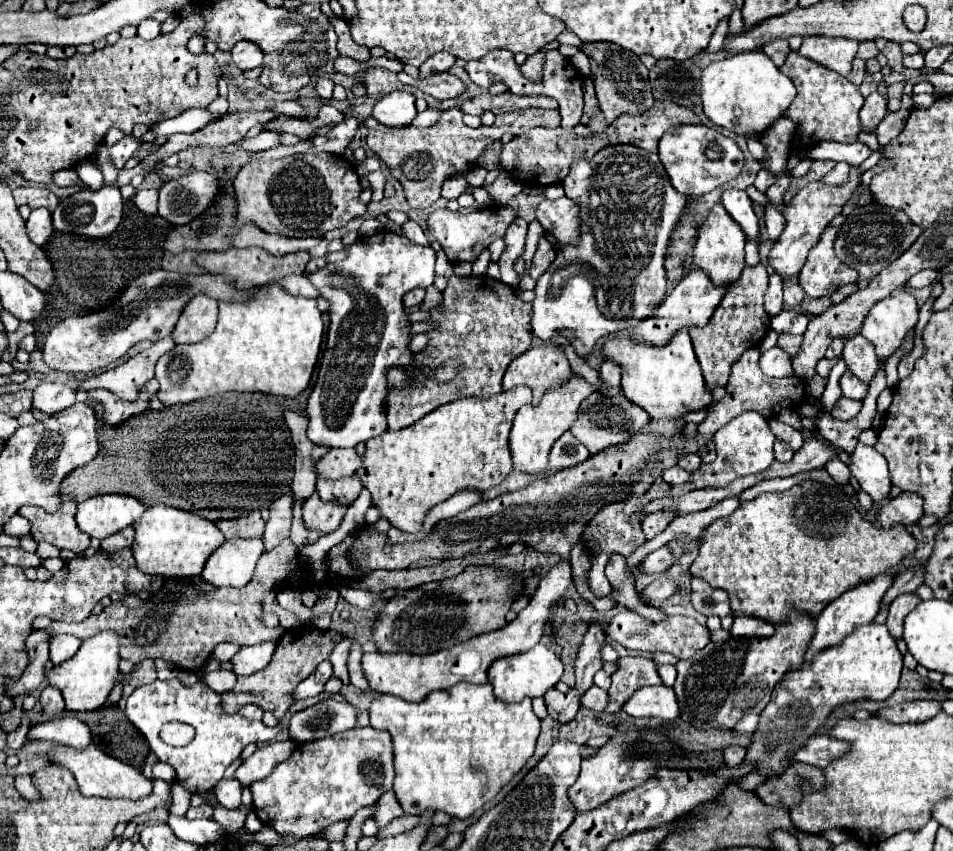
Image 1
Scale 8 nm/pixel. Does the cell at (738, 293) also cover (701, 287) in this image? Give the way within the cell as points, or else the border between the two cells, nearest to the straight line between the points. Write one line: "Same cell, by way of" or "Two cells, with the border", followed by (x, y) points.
Two cells, with the border (688, 328), (691, 328), (692, 325), (700, 327), (707, 325), (707, 322), (713, 317), (717, 306), (725, 297), (728, 285)

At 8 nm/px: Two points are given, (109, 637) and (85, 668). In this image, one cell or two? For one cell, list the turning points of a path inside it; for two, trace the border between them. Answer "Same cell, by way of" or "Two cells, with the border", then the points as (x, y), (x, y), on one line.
Same cell, by way of (95, 655)

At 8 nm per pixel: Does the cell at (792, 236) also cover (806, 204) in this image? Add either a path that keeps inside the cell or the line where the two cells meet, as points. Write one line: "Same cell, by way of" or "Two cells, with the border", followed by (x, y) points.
Same cell, by way of (801, 221)

